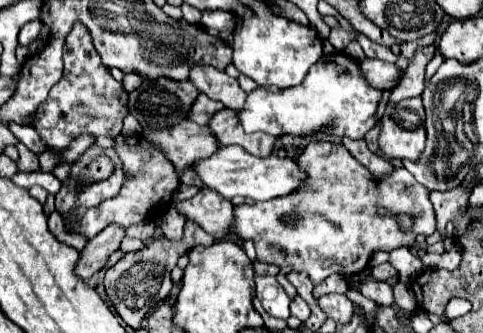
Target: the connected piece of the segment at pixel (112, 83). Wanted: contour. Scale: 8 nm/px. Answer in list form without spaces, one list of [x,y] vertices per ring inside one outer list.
[[[74,22],[74,28],[68,34],[66,46],[64,46],[64,76],[60,78],[60,82],[56,86],[52,86],[50,96],[44,102],[44,110],[40,110],[40,106],[38,106],[36,114],[30,120],[32,126],[36,128],[40,138],[46,142],[48,150],[62,154],[80,134],[86,134],[86,132],[90,136],[112,136],[112,138],[116,138],[122,130],[122,120],[126,114],[128,114],[128,92],[124,90],[122,82],[112,78],[110,68],[106,70],[106,66],[102,64],[102,58],[92,44],[90,30],[86,26],[82,26],[82,22]]]

